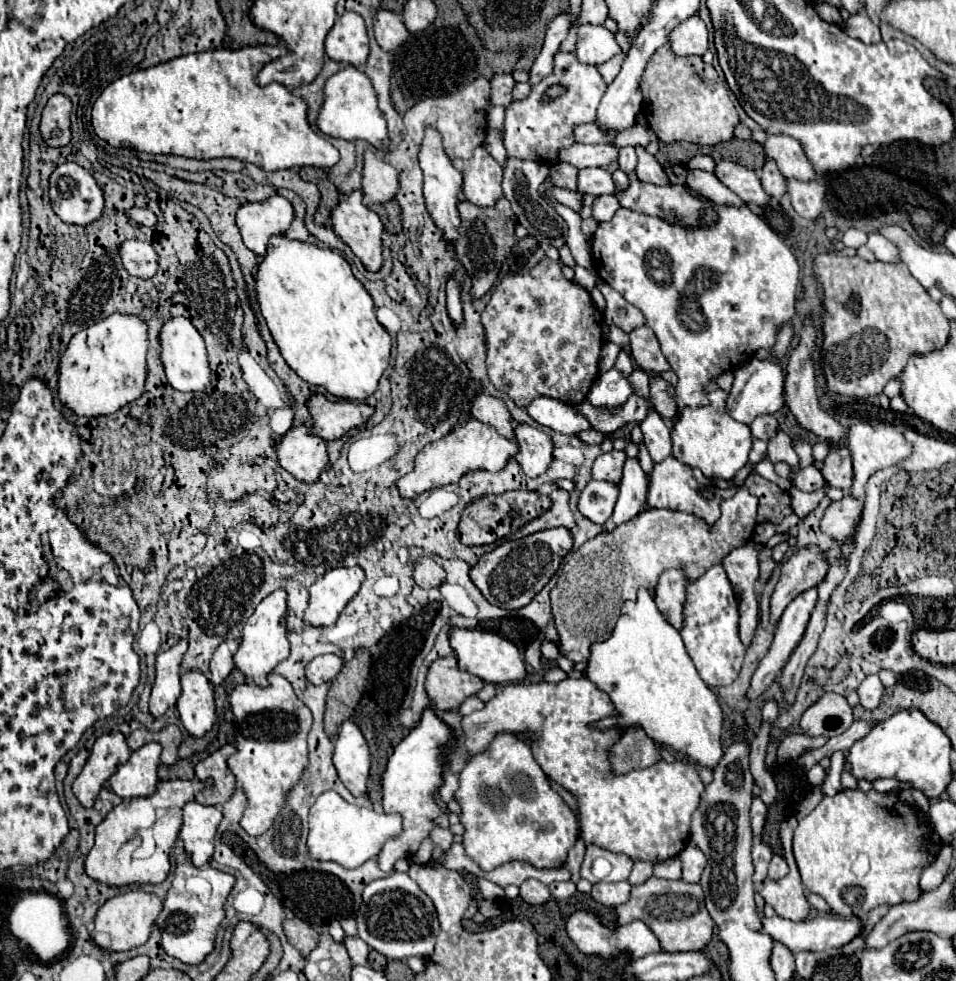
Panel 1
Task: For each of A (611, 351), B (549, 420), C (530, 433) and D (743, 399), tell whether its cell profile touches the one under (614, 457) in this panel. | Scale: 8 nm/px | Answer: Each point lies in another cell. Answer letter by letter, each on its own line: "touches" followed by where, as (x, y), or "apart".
A: apart
B: apart
C: apart
D: apart

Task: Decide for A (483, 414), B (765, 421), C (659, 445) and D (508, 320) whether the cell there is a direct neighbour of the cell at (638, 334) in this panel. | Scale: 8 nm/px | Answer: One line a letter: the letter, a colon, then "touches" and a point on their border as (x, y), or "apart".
A: apart
B: apart
C: apart
D: apart

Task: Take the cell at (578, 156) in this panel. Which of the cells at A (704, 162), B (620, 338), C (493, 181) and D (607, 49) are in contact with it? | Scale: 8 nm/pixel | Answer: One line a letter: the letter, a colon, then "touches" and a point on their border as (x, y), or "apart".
A: apart
B: apart
C: apart
D: apart

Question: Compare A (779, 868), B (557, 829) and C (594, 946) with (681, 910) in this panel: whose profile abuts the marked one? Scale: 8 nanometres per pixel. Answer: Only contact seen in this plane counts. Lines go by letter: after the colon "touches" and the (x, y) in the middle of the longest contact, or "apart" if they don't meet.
A: apart
B: apart
C: touches (647, 926)

